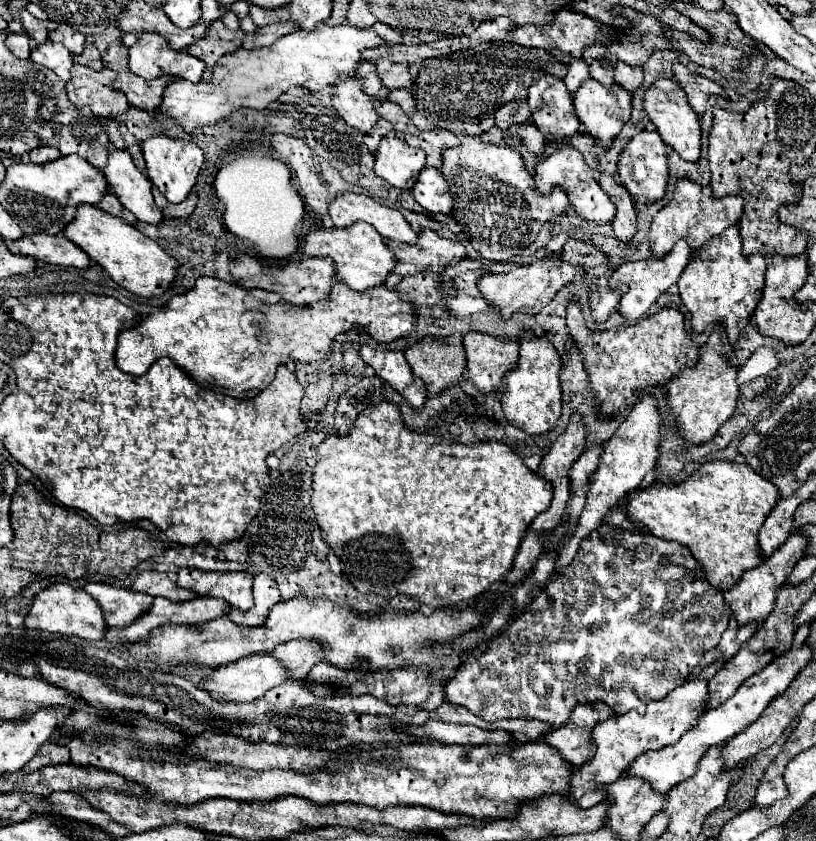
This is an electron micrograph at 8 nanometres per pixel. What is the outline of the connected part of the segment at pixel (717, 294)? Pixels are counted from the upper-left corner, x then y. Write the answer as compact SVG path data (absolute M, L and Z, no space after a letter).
M739 223L727 227L721 235L713 237L705 247L701 247L701 251L697 251L697 255L691 255L677 285L679 295L687 311L691 313L693 331L703 331L709 323L725 323L729 343L735 345L739 331L747 325L761 299L765 269L767 261L763 253L747 257L741 253Z

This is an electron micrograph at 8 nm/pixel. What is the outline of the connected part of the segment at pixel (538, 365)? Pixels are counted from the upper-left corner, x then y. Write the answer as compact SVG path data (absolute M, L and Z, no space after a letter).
M523 331L519 335L519 361L513 371L509 371L501 385L501 405L507 421L531 435L539 435L553 429L561 415L561 381L559 381L561 357L549 339L537 339L533 331Z

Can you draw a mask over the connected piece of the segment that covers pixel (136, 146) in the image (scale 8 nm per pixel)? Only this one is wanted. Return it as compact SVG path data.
M121 127L121 135L123 135L125 143L127 143L127 151L129 151L129 155L133 157L135 167L137 167L139 171L143 171L143 169L145 169L145 161L143 161L143 155L141 155L141 143L139 143L125 127Z

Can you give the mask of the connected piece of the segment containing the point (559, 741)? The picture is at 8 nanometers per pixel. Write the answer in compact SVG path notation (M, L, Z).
M601 701L581 703L571 711L571 717L563 727L545 733L545 741L555 747L567 763L573 767L581 765L593 755L593 747L589 745L593 725L609 719L611 715L613 711L609 711L609 707Z

